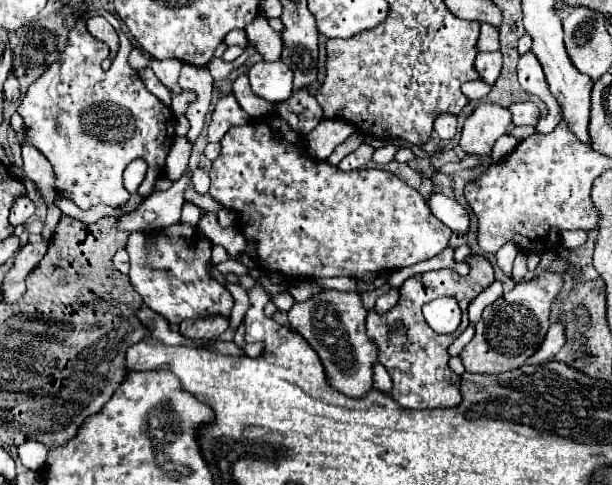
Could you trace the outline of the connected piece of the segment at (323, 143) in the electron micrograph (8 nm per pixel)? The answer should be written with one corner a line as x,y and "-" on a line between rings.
323,120
313,132
305,136
305,150
311,158
325,160
335,146
339,146
349,134
355,132
355,126
343,120

